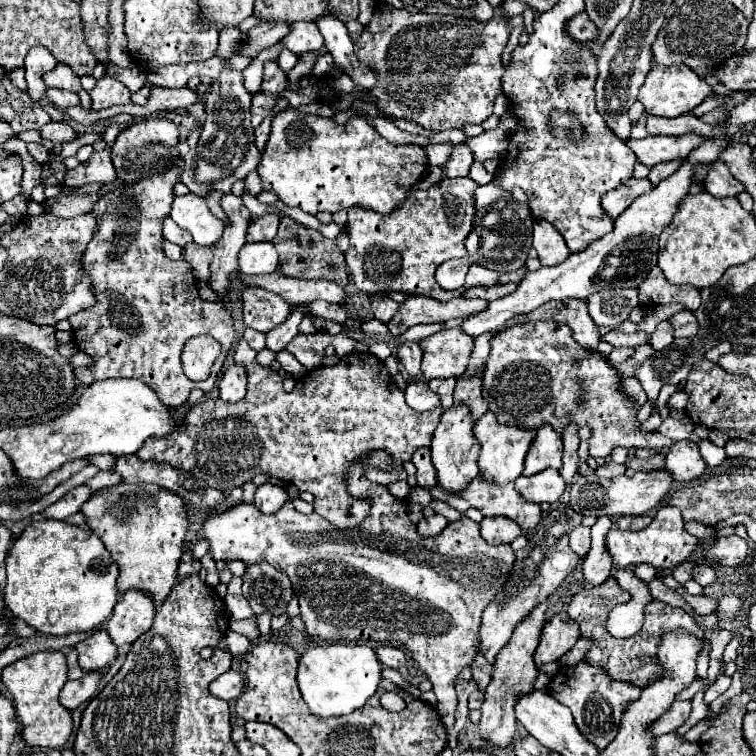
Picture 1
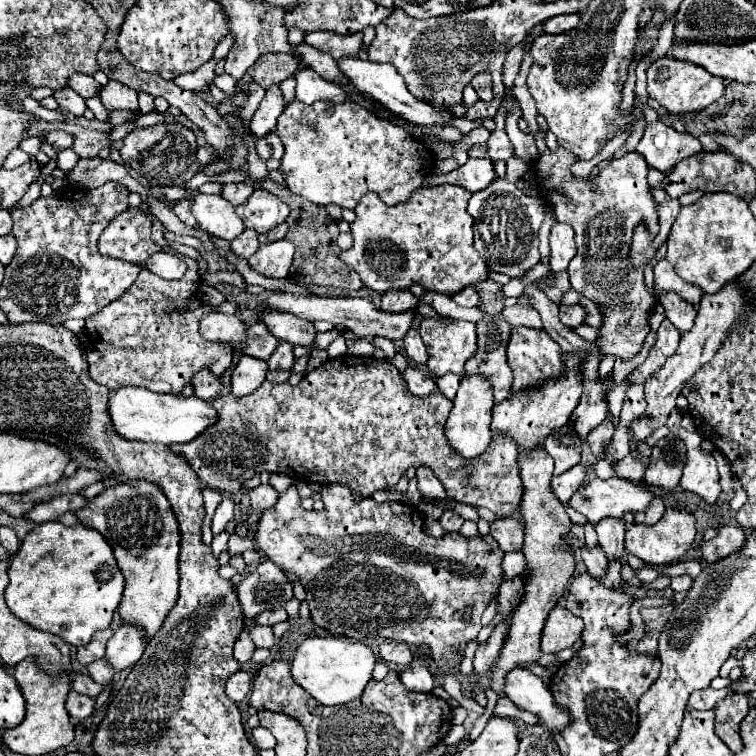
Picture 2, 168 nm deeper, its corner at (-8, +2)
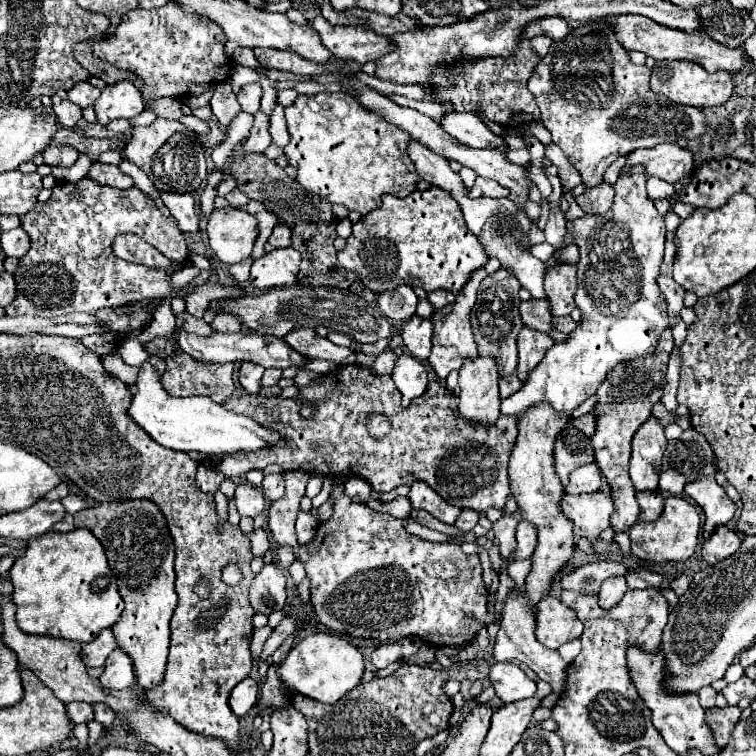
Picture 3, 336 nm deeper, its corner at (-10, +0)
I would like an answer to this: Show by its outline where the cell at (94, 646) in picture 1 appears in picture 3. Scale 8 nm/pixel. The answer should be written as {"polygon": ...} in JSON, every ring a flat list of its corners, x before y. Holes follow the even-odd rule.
{"polygon":[[103,629,91,643,85,643,81,647,81,659,87,667,103,667,107,655,117,647,117,641,113,637,111,629]]}

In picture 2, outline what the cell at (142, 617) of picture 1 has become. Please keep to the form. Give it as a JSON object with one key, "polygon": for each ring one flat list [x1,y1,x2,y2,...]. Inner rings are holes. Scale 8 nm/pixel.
{"polygon":[[121,623,121,627,107,643,105,661,115,673,121,673,125,669,131,669,141,659,143,651,145,651,143,631,137,631,137,627]]}

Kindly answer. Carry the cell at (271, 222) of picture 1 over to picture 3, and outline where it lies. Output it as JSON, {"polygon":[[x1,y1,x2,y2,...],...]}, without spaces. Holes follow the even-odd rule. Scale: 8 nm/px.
{"polygon":[[279,223,279,225,275,225,271,237,267,239,265,251,273,251,273,249,279,249,279,247,289,247,289,245,291,245,291,229,285,223]]}

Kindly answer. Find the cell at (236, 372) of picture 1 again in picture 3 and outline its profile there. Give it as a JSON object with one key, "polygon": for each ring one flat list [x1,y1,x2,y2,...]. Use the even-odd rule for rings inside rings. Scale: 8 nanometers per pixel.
{"polygon":[[243,363,239,369,239,383,241,387,251,393,257,395,261,391,261,377,263,377,263,367,261,365,251,365,251,363]]}

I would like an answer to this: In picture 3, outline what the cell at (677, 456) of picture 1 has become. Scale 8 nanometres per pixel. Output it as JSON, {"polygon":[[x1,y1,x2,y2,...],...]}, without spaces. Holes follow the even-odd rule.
{"polygon":[[713,475,701,477,693,483,689,483,685,487,685,493,697,501,697,505,701,505,703,513,705,513,705,527,703,527,703,535,705,539,719,527,725,525,727,521,733,519,735,513,735,503,727,497,725,489,715,481]]}

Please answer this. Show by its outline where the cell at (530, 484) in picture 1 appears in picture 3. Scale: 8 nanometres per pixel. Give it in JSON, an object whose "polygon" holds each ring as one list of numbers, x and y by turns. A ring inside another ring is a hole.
{"polygon":[[591,463,575,469,569,475,569,485,565,487,565,493,587,493,597,491,599,487,601,487,601,471,595,463]]}

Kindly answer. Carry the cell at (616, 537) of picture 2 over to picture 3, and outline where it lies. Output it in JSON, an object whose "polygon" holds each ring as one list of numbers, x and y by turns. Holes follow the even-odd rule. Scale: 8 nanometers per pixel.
{"polygon":[[617,365,611,369,607,379,597,391,599,403,595,405,597,431,591,437,595,449,595,461,601,473,607,477,611,489,615,489,615,513,611,515,611,527,615,533,627,531,637,523,639,507,635,501,635,487,629,477,629,457,631,457,631,437,635,429,651,415,653,405,661,399,663,387,657,387,663,381,663,375,645,375,645,371,627,371,627,365]]}

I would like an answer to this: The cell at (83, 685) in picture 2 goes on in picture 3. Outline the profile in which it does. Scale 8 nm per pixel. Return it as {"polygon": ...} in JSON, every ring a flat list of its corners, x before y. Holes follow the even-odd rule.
{"polygon":[[93,703,93,711,95,711,95,721,103,723,105,727,109,727,113,723,113,713,111,713,111,709,107,705]]}

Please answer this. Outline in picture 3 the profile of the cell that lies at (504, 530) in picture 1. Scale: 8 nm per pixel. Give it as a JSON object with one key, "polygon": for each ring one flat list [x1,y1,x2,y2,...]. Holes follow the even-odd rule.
{"polygon":[[521,521,517,525,517,533,515,533,515,539,517,539,517,547,511,555,511,563,513,561,521,561,521,559,529,559,535,545,537,545,537,531,533,529,533,525,529,521]]}

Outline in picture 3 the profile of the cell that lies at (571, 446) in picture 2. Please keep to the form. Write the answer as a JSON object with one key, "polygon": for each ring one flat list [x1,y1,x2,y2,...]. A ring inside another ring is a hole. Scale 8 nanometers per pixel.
{"polygon":[[573,419,567,421,565,429,557,435,555,441,555,471,563,485,569,481,569,473,581,465,589,465,595,461,591,439,585,437,575,425]]}

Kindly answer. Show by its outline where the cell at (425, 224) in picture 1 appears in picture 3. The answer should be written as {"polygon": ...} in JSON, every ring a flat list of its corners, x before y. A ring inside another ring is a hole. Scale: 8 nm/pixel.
{"polygon":[[439,187,413,191,403,199,383,195,381,207,353,223,353,233,337,257,345,269,355,271,363,285,375,293,391,291,397,285,415,287,415,281,427,293,437,289,459,293,473,271,489,261,479,239,467,229,457,201]]}

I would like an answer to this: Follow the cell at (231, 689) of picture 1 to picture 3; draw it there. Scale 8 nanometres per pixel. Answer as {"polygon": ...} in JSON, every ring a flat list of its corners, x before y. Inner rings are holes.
{"polygon":[[247,677,247,679,239,681,239,685,231,691,229,707,233,709,233,713,237,717,241,717,241,715,245,715,257,703,257,695,259,695,257,681,251,679,251,677]]}

